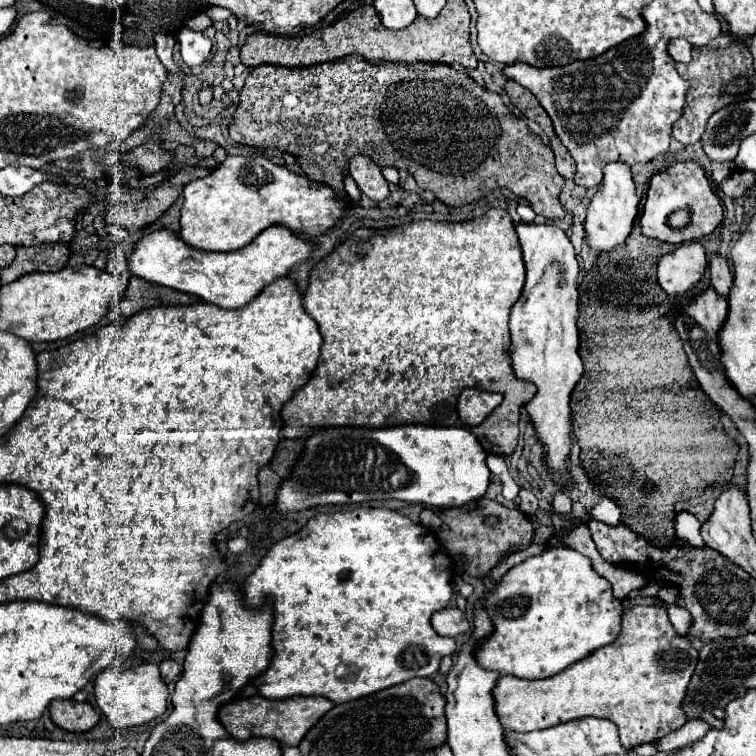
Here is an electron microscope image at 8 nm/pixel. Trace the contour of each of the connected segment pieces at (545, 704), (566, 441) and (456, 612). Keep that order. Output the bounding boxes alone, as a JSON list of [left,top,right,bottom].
[[492,605,698,749],[510,223,584,489],[430,607,470,637]]

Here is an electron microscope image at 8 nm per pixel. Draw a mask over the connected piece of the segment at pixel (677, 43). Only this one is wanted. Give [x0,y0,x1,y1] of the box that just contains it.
[668,39,692,63]

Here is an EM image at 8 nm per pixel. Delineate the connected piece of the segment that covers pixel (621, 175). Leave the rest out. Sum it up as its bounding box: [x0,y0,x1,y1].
[584,161,638,251]

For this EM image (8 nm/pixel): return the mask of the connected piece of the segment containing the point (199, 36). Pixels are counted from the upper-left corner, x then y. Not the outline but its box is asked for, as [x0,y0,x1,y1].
[178,29,212,67]

